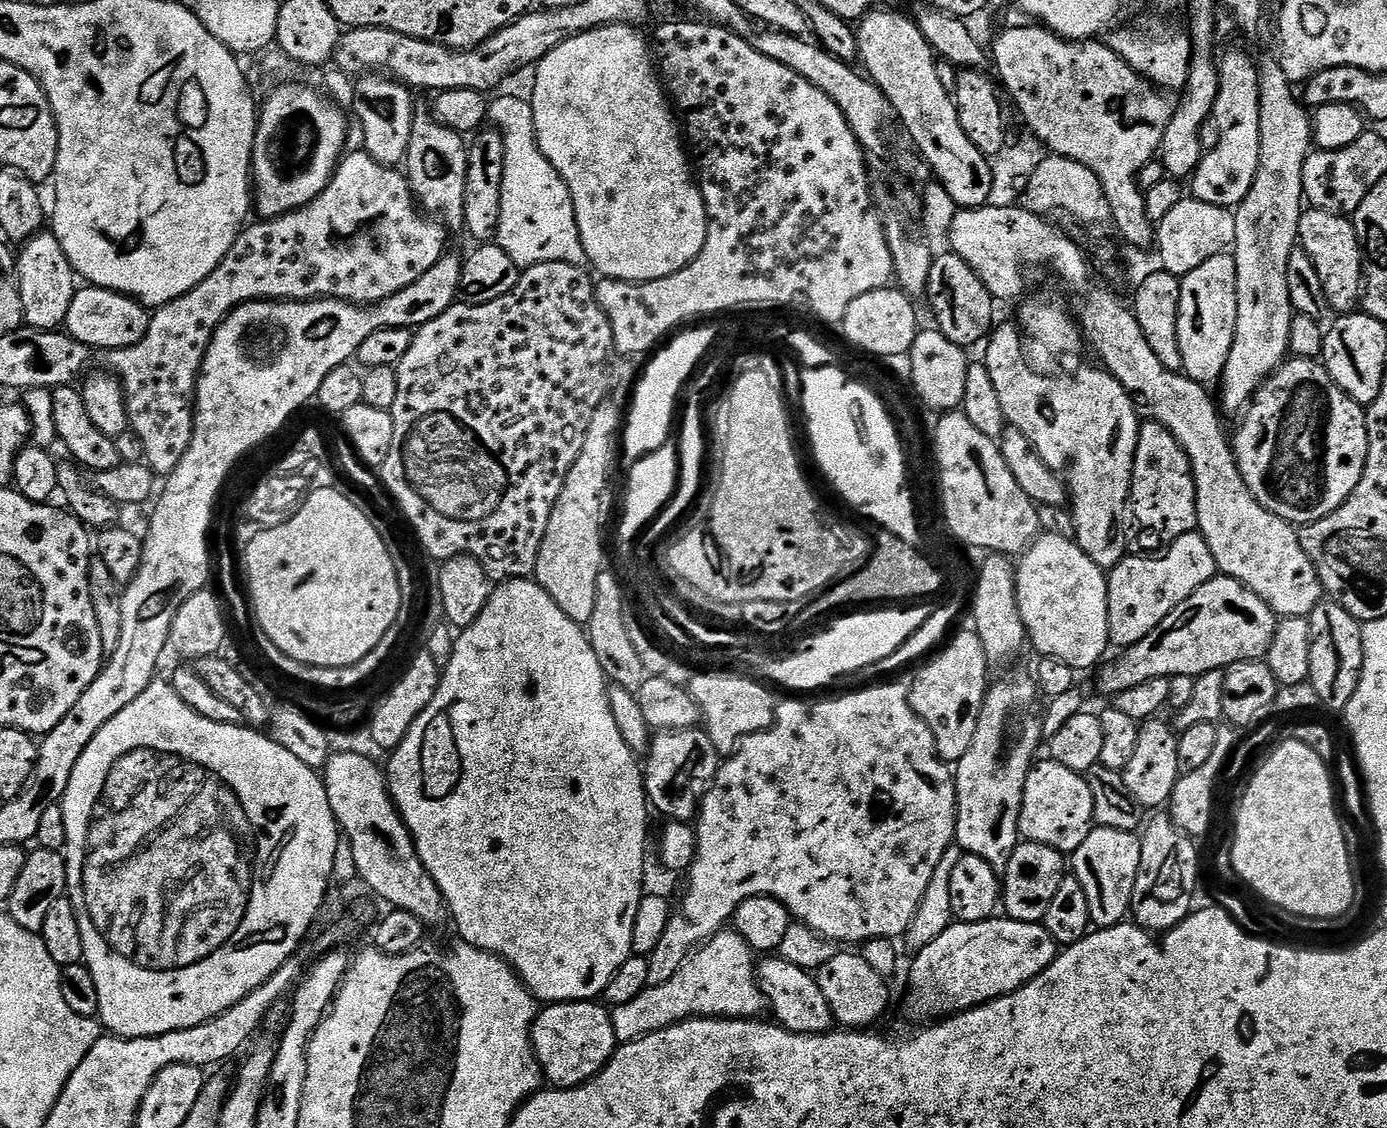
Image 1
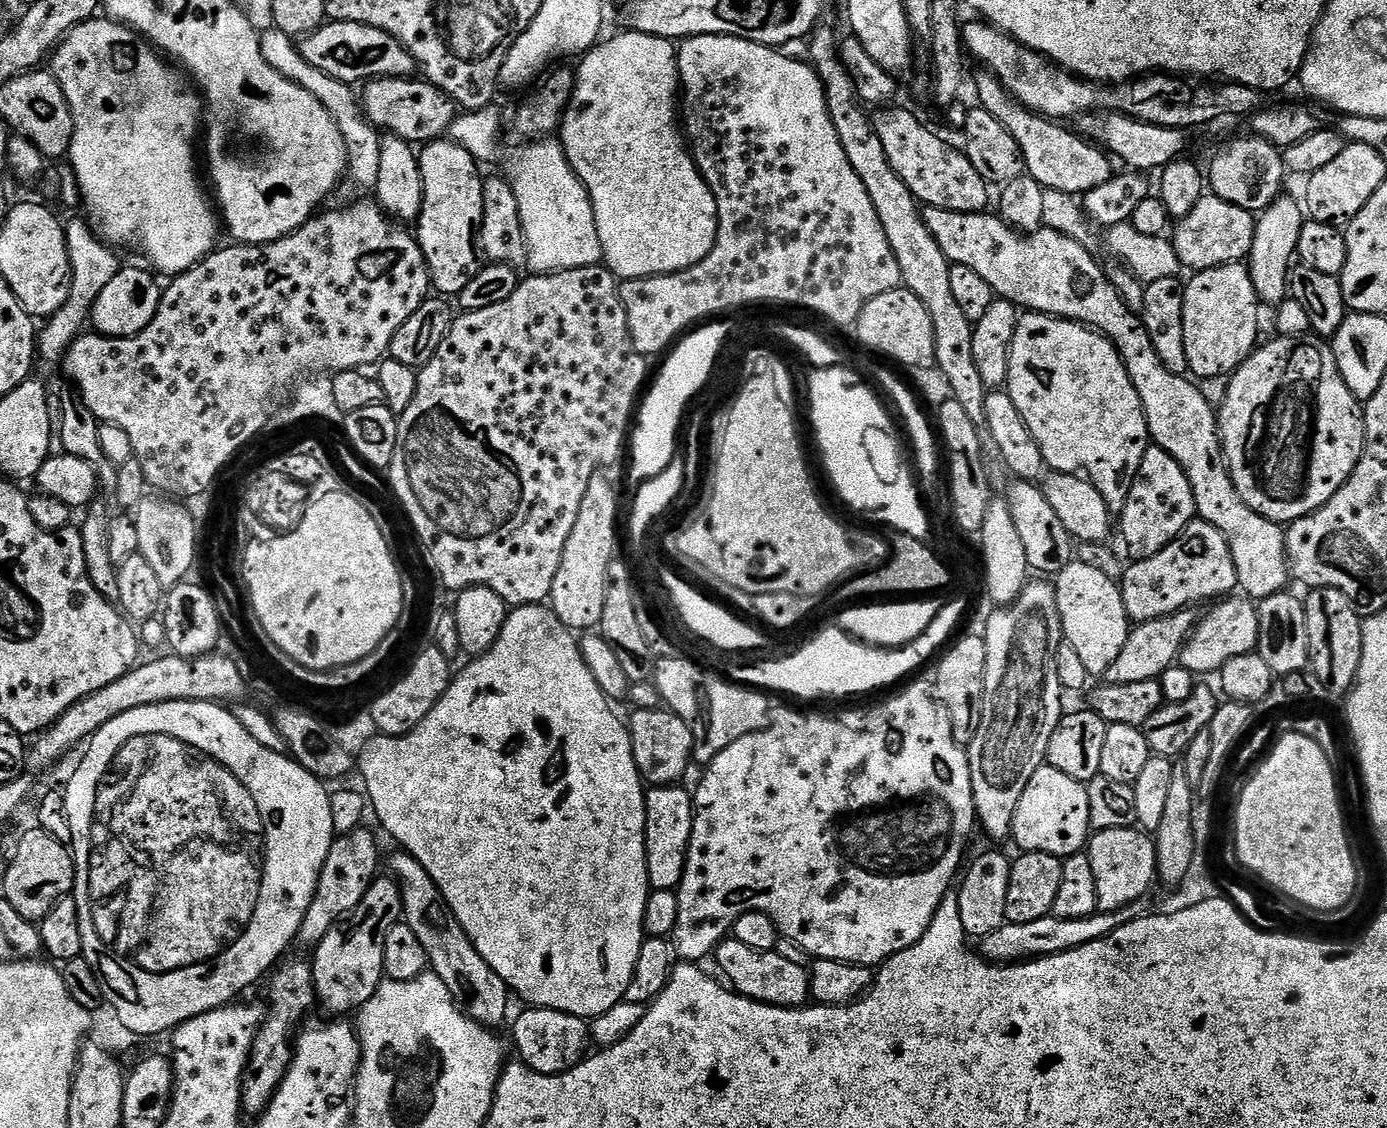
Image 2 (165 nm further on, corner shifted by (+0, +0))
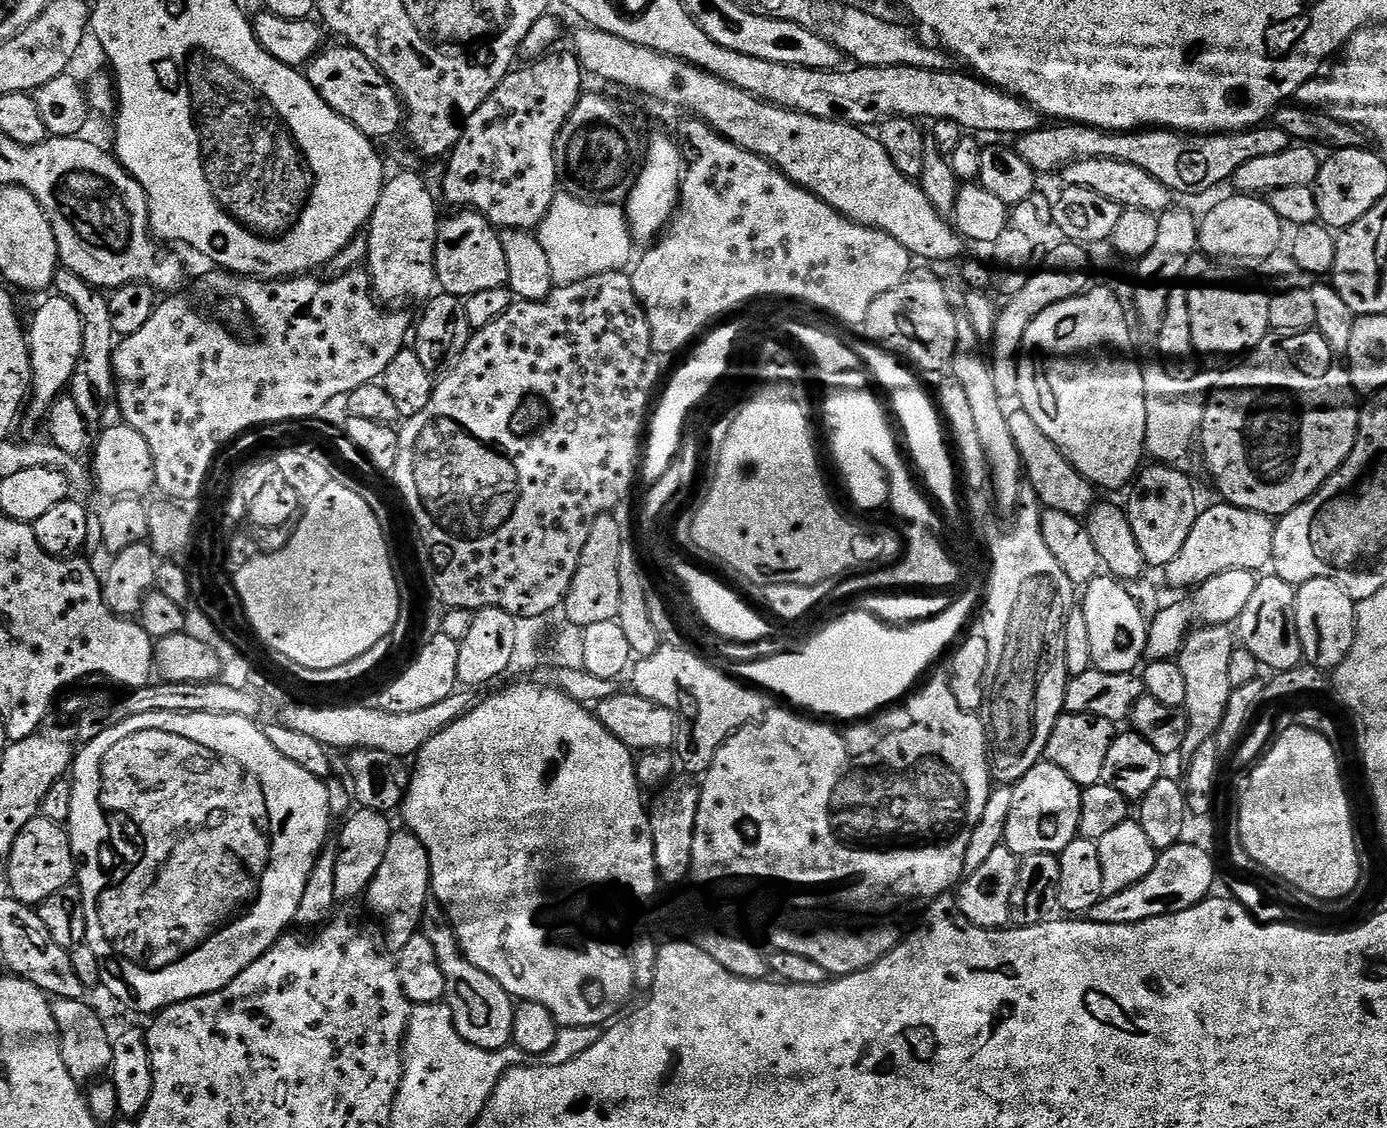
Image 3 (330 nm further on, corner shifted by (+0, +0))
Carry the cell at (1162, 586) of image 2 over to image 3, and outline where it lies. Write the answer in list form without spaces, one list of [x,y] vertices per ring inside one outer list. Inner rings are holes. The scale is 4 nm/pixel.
[[[1216,502],[1213,508],[1205,507],[1194,522],[1194,530],[1190,530],[1190,538],[1186,538],[1186,546],[1182,546],[1182,554],[1178,554],[1178,558],[1164,569],[1167,587],[1192,590],[1215,575],[1230,570],[1263,573],[1272,563],[1275,533],[1273,517],[1261,512],[1223,502]]]

